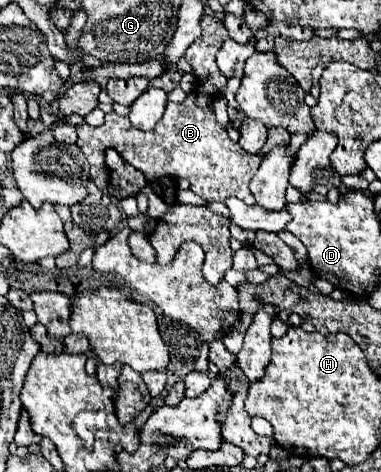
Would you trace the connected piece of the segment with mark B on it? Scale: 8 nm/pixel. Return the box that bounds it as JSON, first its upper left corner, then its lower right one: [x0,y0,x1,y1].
[77,16,261,204]

